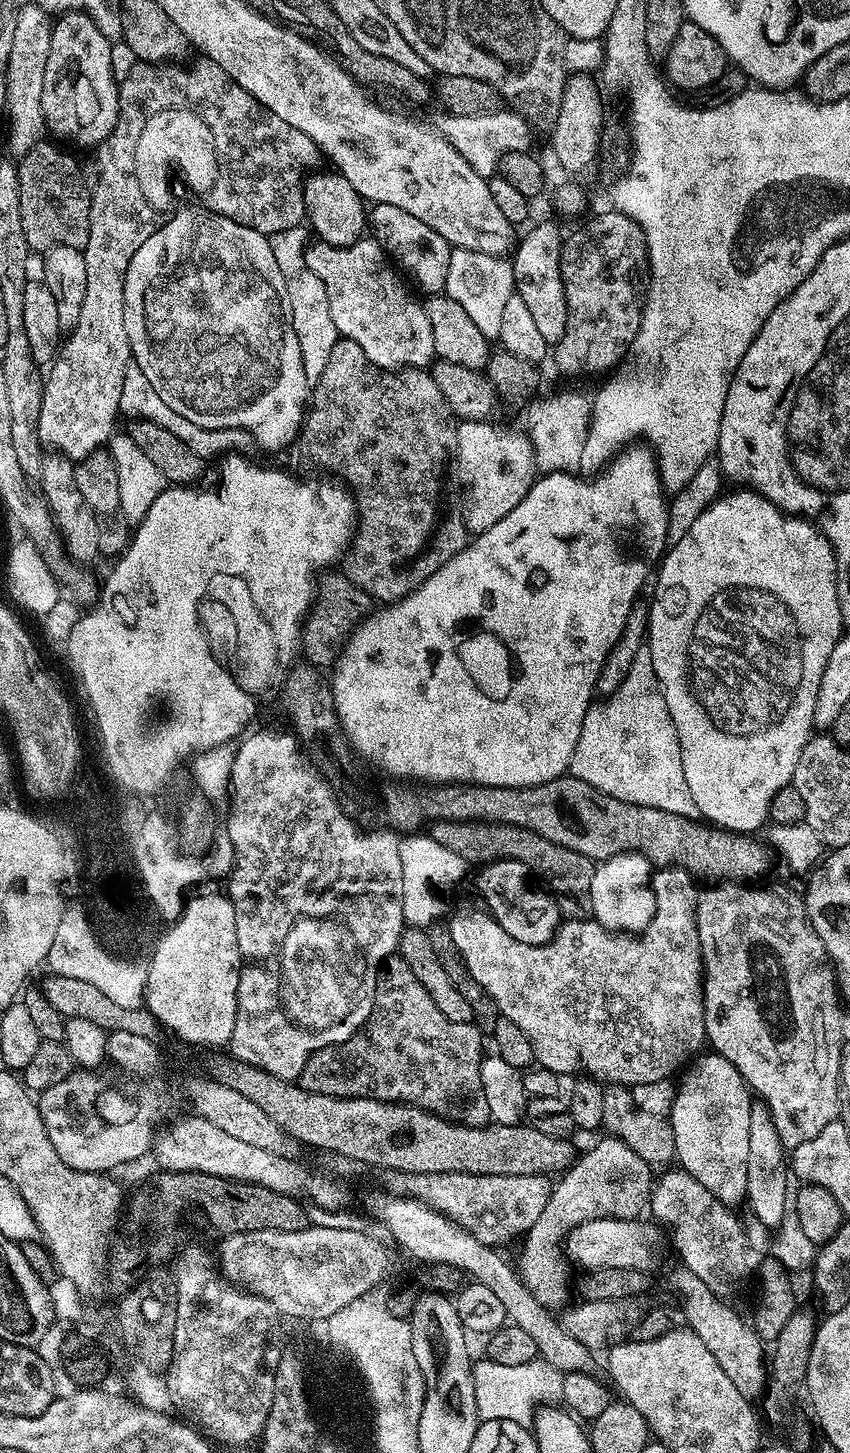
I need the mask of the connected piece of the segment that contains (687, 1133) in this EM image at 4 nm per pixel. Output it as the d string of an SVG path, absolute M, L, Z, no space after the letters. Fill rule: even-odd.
M715 1054L704 1055L697 1055L691 1061L690 1067L683 1073L684 1081L679 1081L672 1103L670 1123L676 1147L675 1159L680 1162L679 1167L702 1182L714 1198L729 1206L743 1205L746 1200L746 1162L750 1154L750 1110L754 1096L742 1074L738 1074L729 1060Z

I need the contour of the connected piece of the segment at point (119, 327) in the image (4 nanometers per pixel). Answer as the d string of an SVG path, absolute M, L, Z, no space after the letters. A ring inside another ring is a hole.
M200 58L200 61L191 68L143 62L136 62L133 65L118 84L120 109L114 130L98 148L100 168L98 164L96 189L90 206L90 238L88 245L82 250L86 258L86 298L82 298L78 326L67 337L56 359L47 369L42 410L38 418L36 439L45 449L59 454L69 462L82 461L92 453L101 451L111 441L117 431L116 416L121 415L122 378L126 378L126 369L133 363L130 342L126 334L126 310L124 309L126 270L130 266L130 258L138 254L138 246L142 246L142 242L146 242L146 238L150 238L150 234L154 234L162 223L161 213L146 200L135 174L135 147L138 145L142 130L146 127L146 122L152 121L158 111L176 108L190 108L202 114L206 122L212 126L218 142L220 172L210 192L196 194L195 203L208 212L216 212L242 226L250 226L267 237L274 235L278 230L298 228L305 223L306 173L315 169L319 165L316 163L322 160L320 147L310 138L306 138L302 130L294 130L294 126L282 122L278 114L266 110L266 106L262 106L250 94L246 94L246 90L242 90L242 86L238 86L238 82L231 80L226 70L222 70L222 66L218 66L212 60Z

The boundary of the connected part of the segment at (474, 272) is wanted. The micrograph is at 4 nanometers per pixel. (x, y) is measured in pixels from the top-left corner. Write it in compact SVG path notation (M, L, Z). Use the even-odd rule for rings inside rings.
M453 248L450 254L450 270L446 270L444 292L470 314L474 326L482 330L489 342L500 339L500 323L506 302L514 295L516 283L511 263L505 257L482 254L465 248Z

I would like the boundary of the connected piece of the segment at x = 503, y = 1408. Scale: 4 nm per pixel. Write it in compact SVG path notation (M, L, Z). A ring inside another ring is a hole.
M487 1358L477 1359L472 1365L474 1378L474 1402L478 1402L478 1414L481 1421L505 1420L528 1426L538 1416L539 1404L548 1406L551 1400L560 1400L560 1391L564 1381L562 1373L552 1368L547 1361L537 1358L526 1366L498 1366L498 1362Z

